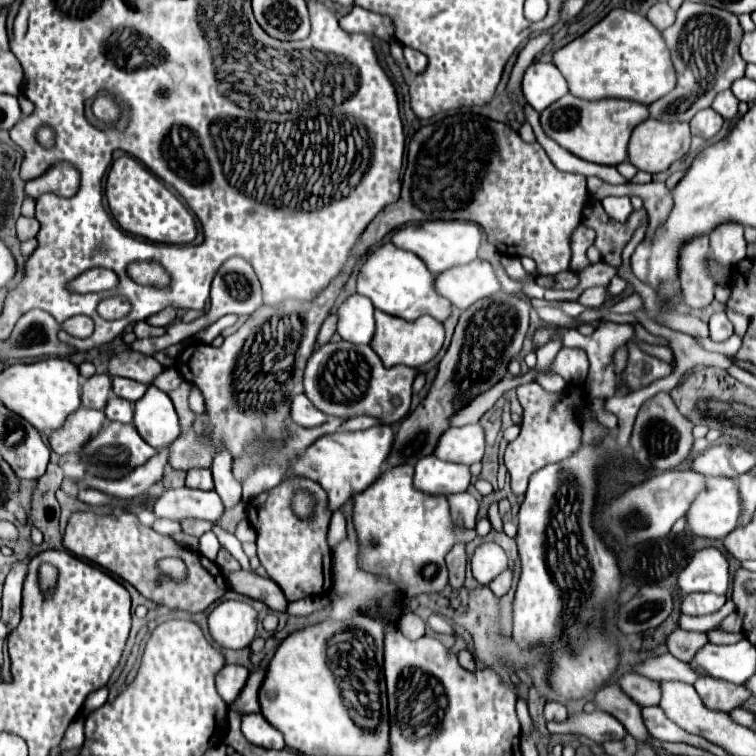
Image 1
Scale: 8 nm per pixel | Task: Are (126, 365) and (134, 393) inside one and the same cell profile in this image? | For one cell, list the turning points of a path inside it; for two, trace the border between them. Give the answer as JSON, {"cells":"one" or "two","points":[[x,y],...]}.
{"cells":"two","points":[[113,379],[115,377],[129,378],[132,380],[137,380],[142,384],[148,385]]}

